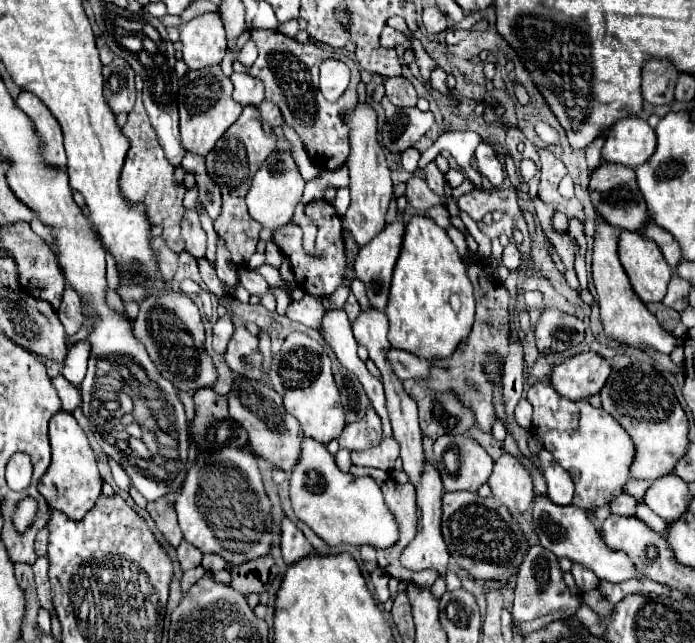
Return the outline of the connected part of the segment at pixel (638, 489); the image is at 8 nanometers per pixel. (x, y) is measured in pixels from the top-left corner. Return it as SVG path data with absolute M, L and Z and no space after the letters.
M630 479L628 483L626 483L626 487L624 487L624 495L630 495L630 497L634 497L634 499L638 499L638 501L642 501L642 497L644 497L644 493L646 493L646 489L650 487L650 483L648 481L638 481L638 479Z

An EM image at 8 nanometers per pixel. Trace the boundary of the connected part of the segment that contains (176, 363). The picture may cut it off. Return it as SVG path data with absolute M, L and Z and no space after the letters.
M166 289L142 299L138 317L134 319L134 335L136 341L146 347L158 373L168 379L176 391L196 391L214 383L216 371L204 351L204 317L200 307L182 291Z

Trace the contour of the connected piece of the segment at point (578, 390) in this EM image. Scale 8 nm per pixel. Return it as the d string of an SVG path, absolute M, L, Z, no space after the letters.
M580 353L568 357L552 369L550 385L570 401L580 401L596 395L610 375L610 365L598 353Z

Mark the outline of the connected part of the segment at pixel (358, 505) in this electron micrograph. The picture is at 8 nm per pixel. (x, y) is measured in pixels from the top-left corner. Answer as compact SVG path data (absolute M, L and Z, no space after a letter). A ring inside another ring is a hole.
M302 437L300 457L290 473L290 501L296 517L328 545L372 543L374 547L386 549L396 543L396 523L384 505L382 491L376 481L372 477L354 477L340 471L334 463L334 455L328 453L326 445L312 437ZM312 471L318 473L318 485L312 485Z

